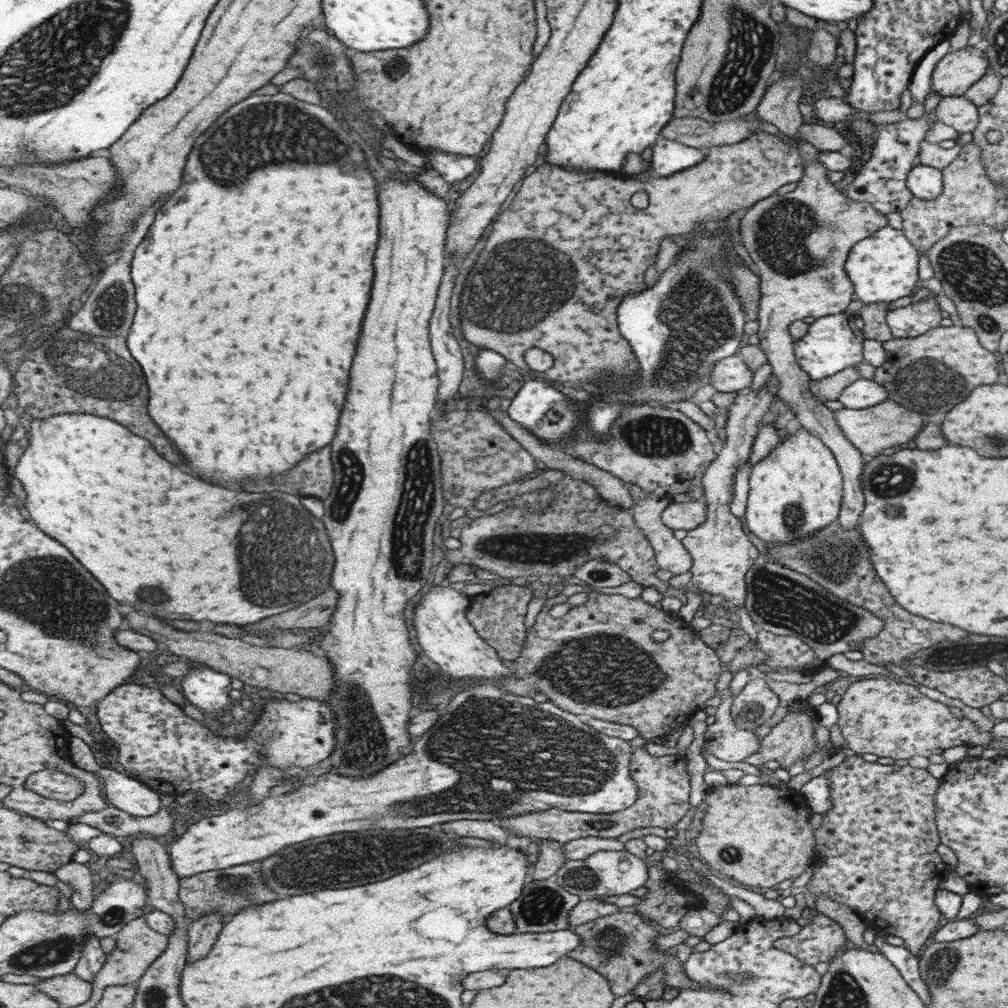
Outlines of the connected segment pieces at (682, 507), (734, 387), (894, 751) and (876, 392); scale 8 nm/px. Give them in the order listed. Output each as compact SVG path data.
M702 500L674 503L669 501L662 510L661 522L673 530L691 530L705 520L706 504Z
M738 354L725 357L714 362L709 373L709 382L715 390L726 392L742 392L751 386L753 370L740 359Z
M882 676L853 682L841 696L836 712L839 732L847 743L846 752L858 756L873 754L895 760L912 756L927 758L941 755L943 750L953 746L986 748L994 738L991 732L977 732L971 720L955 718L945 704L929 700L910 681Z
M855 379L837 395L836 400L848 409L868 409L887 400L886 390L871 379Z

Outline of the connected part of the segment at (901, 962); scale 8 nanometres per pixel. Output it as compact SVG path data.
M879 934L874 936L872 944L898 970L907 986L910 986L917 993L923 1004L926 1005L930 1001L930 996L926 989L926 984L919 976L918 958L909 954L902 946L893 946L885 943L883 936Z

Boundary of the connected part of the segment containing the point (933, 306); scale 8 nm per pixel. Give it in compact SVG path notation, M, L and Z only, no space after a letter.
M933 292L932 294L930 293L915 304L909 303L886 312L884 321L893 338L914 338L939 326L941 320L941 315L939 315L940 309L933 294Z

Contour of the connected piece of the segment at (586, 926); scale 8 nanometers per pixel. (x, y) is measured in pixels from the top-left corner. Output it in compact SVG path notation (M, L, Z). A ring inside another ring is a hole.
M591 899L582 900L570 912L569 924L582 938L579 949L570 953L568 957L585 962L585 966L591 966L597 974L604 975L613 986L613 994L623 996L631 993L639 985L640 980L653 972L661 969L664 972L663 982L665 988L671 986L679 989L716 989L716 986L700 986L692 982L684 973L683 964L679 965L675 956L671 957L663 951L657 951L654 946L654 938L659 935L657 927L644 922L639 915L624 912L622 908L603 901Z

